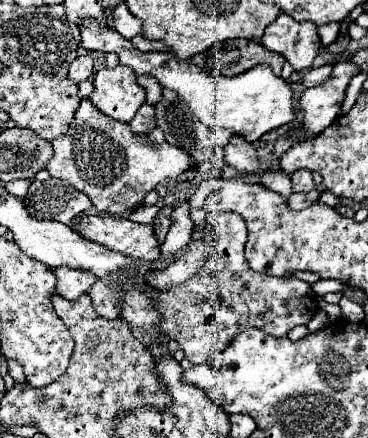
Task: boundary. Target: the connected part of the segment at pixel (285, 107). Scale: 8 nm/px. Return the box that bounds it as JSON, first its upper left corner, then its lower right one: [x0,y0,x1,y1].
[81,20,295,142]

